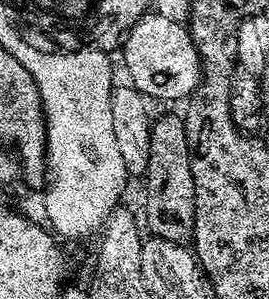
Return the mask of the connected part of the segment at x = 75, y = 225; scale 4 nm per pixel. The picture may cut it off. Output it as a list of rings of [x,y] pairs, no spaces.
[[[80,48],[78,50],[54,50],[42,53],[40,51],[24,51],[21,53],[23,65],[31,71],[31,76],[39,88],[39,97],[43,100],[43,114],[47,121],[47,159],[45,161],[46,171],[49,173],[49,183],[46,185],[47,193],[43,196],[43,212],[47,215],[46,223],[50,231],[58,237],[64,236],[67,240],[79,240],[82,236],[90,234],[93,228],[98,229],[111,215],[111,209],[116,207],[119,191],[129,183],[127,167],[121,162],[121,152],[117,150],[117,138],[113,138],[113,110],[111,109],[111,60],[106,51],[98,48]]]

